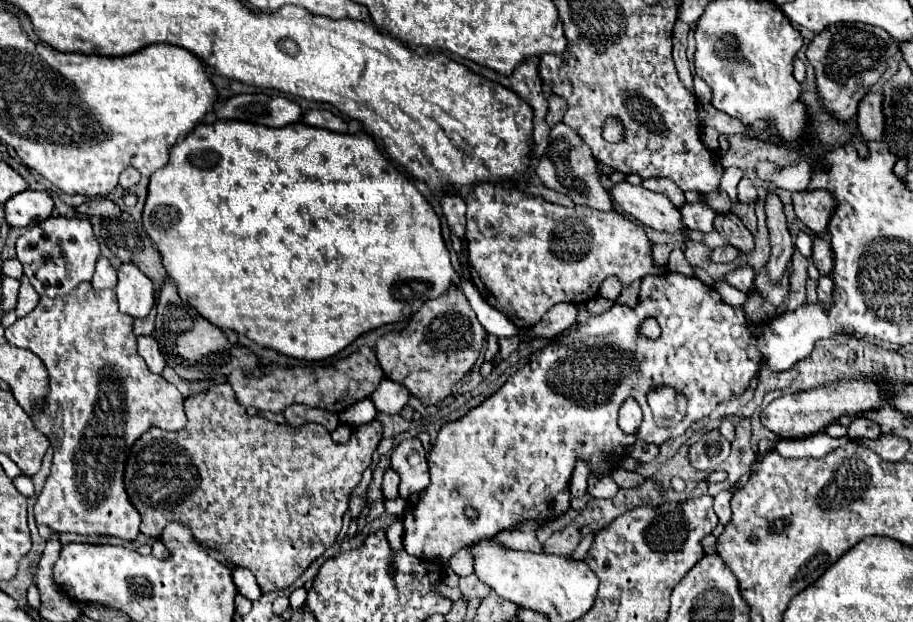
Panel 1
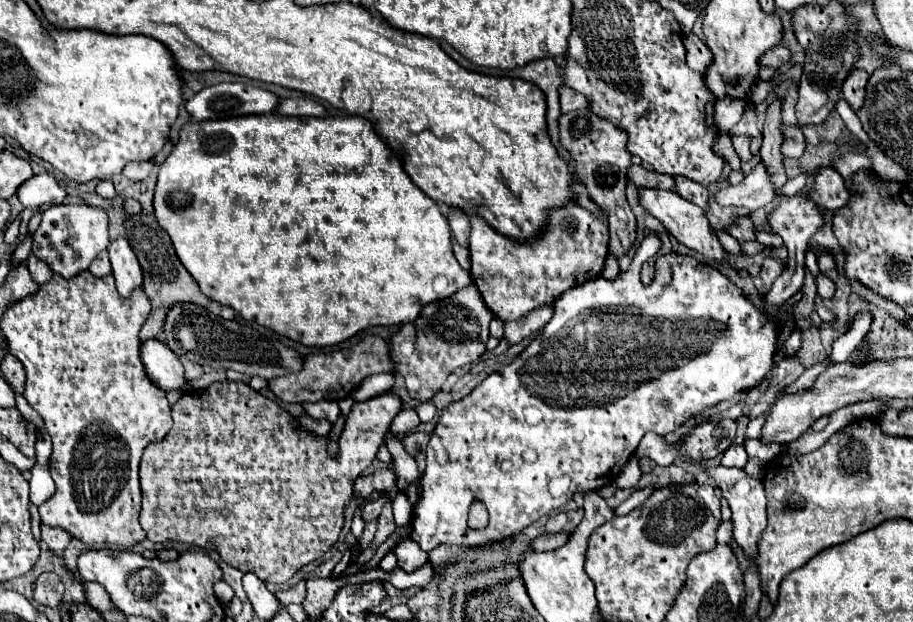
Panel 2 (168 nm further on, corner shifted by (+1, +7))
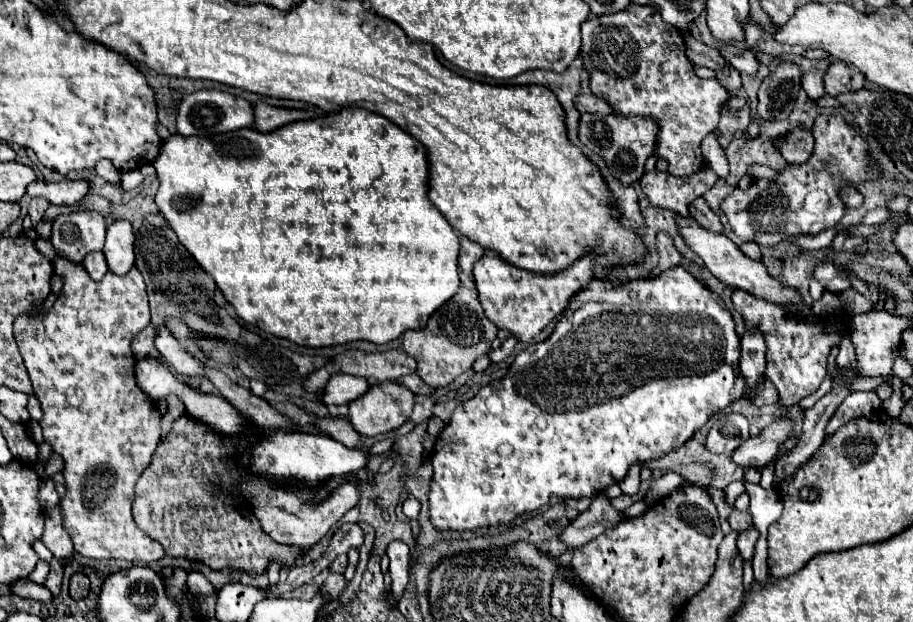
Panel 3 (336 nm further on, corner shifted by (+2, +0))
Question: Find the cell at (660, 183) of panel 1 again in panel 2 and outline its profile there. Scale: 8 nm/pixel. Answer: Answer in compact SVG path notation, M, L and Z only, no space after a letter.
M674 177L674 179L676 179L676 185L674 185L674 191L676 193L680 193L686 201L696 203L702 209L708 209L710 195L708 195L708 189L706 187L698 185L698 183L690 181L690 179L684 179L684 177Z

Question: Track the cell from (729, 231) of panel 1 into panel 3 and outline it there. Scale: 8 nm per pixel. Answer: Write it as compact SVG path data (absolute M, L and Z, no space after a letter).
M829 228L827 232L821 232L817 236L793 236L791 244L799 246L803 250L823 250L823 248L831 246L835 234L837 234L837 230L835 228Z

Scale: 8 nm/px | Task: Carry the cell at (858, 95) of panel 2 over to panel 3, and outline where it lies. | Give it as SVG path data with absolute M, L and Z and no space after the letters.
M837 62L829 66L823 80L825 80L825 90L829 92L829 96L855 92L865 86L865 76L861 76L861 72L853 68L853 64L845 64L845 62Z

